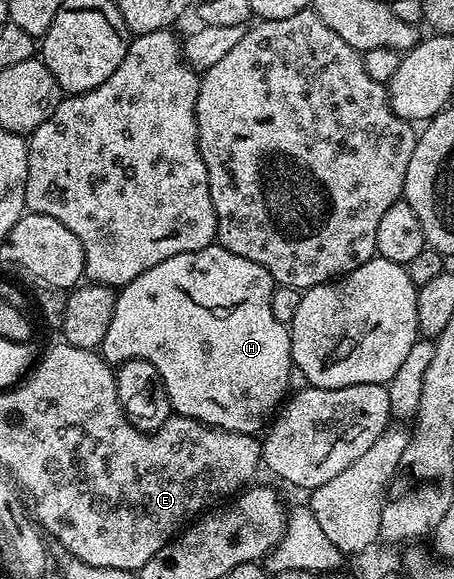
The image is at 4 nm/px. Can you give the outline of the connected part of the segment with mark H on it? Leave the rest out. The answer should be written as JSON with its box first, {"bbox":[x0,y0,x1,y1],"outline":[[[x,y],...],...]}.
{"bbox":[98,243,293,434],"outline":[[[219,243],[207,245],[202,251],[190,251],[182,255],[174,255],[170,259],[162,259],[158,267],[150,267],[150,271],[142,271],[138,279],[134,279],[117,292],[114,319],[110,319],[110,331],[106,331],[106,339],[100,345],[98,352],[113,367],[119,367],[122,362],[130,359],[146,359],[146,363],[154,363],[158,375],[162,375],[162,383],[168,402],[172,405],[173,414],[201,421],[202,424],[210,425],[213,429],[224,429],[227,433],[259,434],[259,429],[263,430],[281,408],[289,392],[287,379],[293,367],[292,335],[289,326],[278,323],[278,319],[274,319],[270,311],[273,288],[274,282],[266,267],[258,267],[258,263],[250,263],[250,259],[242,259],[242,255],[234,255]]]}

